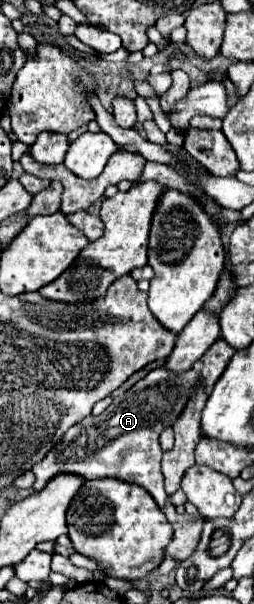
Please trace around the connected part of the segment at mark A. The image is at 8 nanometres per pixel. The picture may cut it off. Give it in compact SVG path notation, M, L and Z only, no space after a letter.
M219 338L183 376L169 376L165 368L149 370L145 378L135 382L123 396L115 398L103 414L87 416L65 432L63 440L39 464L35 464L33 492L41 492L47 480L59 472L75 472L79 476L87 476L87 480L115 478L137 484L157 500L159 508L163 508L167 494L161 474L163 450L159 446L159 434L165 426L171 426L177 420L183 404L191 398L191 384L197 376L203 376L205 390L211 392L211 384L215 384L219 372L223 372L233 354L235 348Z

